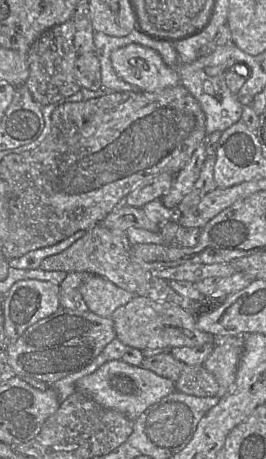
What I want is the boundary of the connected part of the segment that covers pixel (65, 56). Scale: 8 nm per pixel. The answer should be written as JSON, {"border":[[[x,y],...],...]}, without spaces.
{"border":[[[72,19],[48,29],[39,36],[27,53],[29,76],[24,84],[35,102],[45,106],[73,96],[80,91],[81,87],[74,71],[77,56],[74,47],[74,23]]]}

